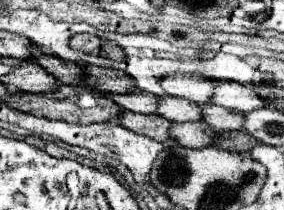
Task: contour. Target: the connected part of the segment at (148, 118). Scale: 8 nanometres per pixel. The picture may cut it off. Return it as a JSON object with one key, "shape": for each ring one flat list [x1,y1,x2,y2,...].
{"shape":[[124,111,122,117,118,119,118,123,126,129,132,129,136,133,148,135,156,141,168,141,168,131,172,121,168,119,160,119,158,115,142,115,142,113,132,113,132,111]]}

